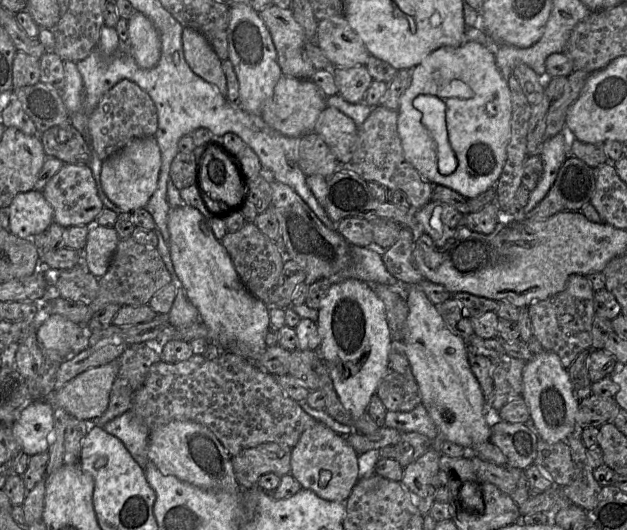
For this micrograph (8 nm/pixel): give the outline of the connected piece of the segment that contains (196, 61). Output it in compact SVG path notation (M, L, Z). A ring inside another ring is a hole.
M185 27L182 32L182 45L185 60L191 70L215 85L227 99L226 76L222 69L222 60L206 37L196 29Z

